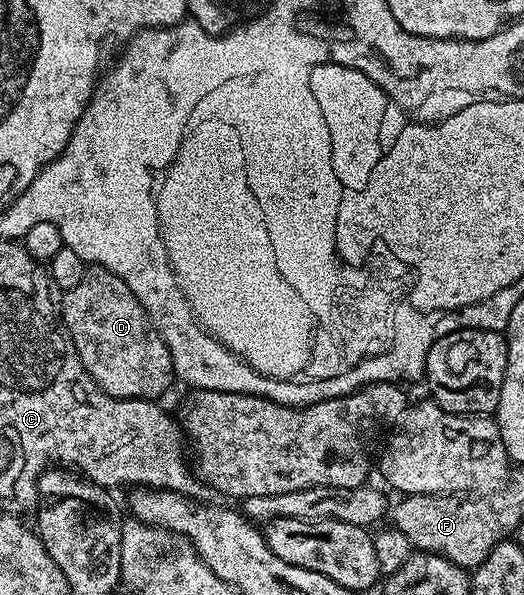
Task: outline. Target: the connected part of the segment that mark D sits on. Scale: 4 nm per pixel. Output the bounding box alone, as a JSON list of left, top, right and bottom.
[60,269,174,400]

